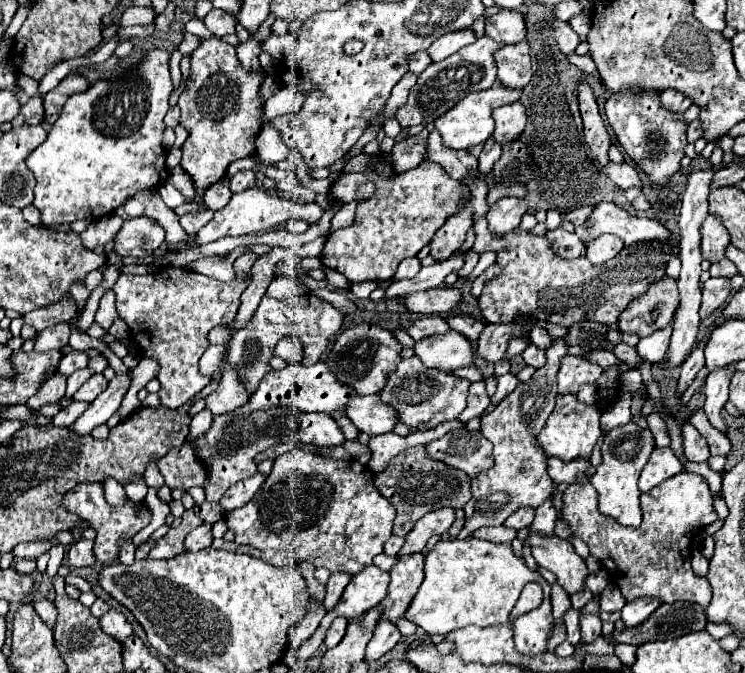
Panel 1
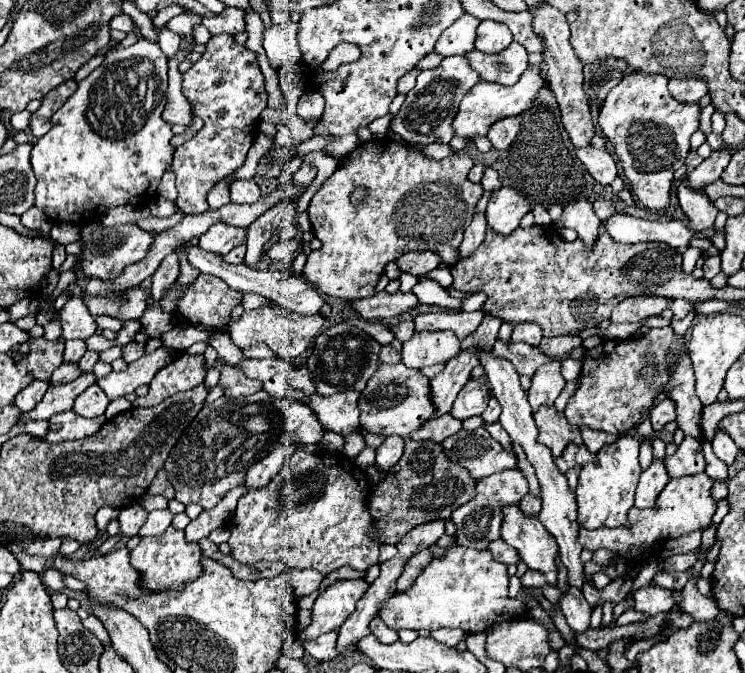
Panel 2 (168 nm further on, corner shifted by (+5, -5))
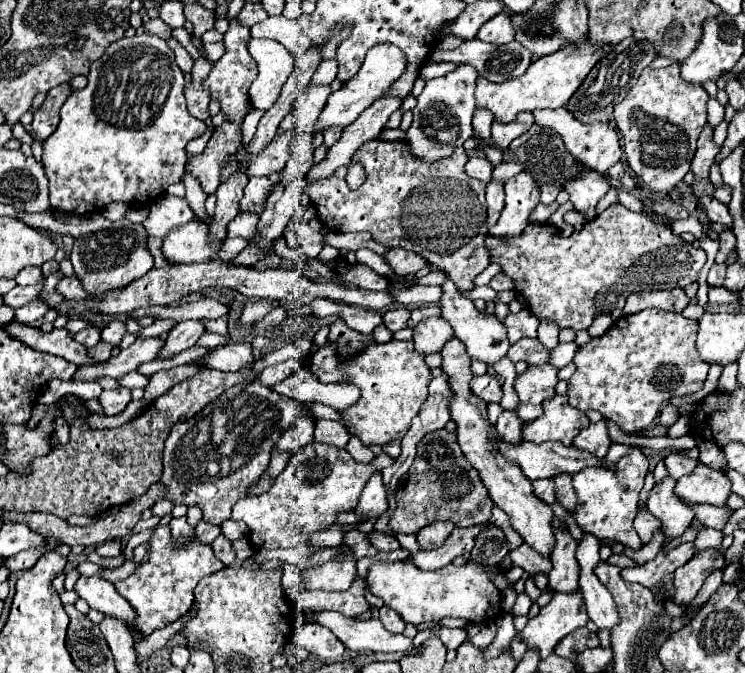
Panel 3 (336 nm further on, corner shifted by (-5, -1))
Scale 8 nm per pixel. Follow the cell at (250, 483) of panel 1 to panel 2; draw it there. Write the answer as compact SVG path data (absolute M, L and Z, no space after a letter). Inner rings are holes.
M284 443L280 447L276 447L270 455L266 455L264 459L260 459L258 463L254 463L248 473L246 473L246 481L244 485L252 487L252 489L260 489L266 483L270 483L270 479L282 469L284 461L298 449L300 445L296 443Z

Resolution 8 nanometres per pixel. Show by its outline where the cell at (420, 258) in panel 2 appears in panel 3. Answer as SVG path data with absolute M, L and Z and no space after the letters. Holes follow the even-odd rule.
M398 247L386 253L386 261L392 265L396 275L416 275L418 271L428 267L428 261L422 255Z

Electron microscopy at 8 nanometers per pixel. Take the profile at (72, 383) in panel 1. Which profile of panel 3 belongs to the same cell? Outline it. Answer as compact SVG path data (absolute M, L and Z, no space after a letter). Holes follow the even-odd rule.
M112 321L106 325L106 329L102 329L102 341L110 345L120 345L124 333L126 333L124 321Z

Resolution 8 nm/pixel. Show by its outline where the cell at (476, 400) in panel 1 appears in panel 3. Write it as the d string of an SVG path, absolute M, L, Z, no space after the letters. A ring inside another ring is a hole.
M486 373L482 377L472 377L470 387L472 393L486 403L500 403L502 399L502 385L492 373Z

